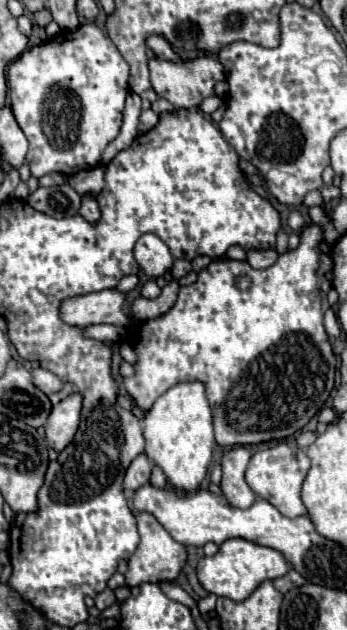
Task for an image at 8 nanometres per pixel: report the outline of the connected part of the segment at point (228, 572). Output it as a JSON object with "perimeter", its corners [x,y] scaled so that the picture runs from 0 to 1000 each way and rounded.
{"perimeter":[[[671,854],[671,857],[643,860],[620,883],[573,889],[568,917],[597,940],[608,940],[620,946],[648,946],[677,956],[700,956],[758,921],[804,917],[827,905],[833,905],[833,895],[798,873],[729,863],[700,854]]]}

